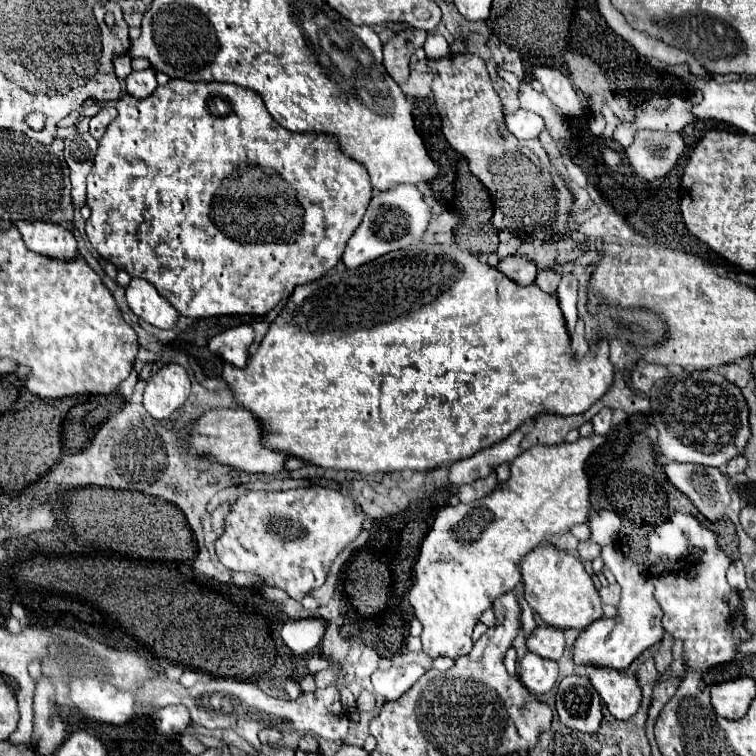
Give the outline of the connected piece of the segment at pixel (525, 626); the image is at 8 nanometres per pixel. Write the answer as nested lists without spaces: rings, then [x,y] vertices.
[[[518,591],[516,593],[516,597],[518,597],[518,603],[520,603],[520,607],[522,607],[522,631],[524,631],[524,637],[528,639],[528,635],[536,629],[536,621],[534,621],[534,611],[532,611],[532,607],[524,601],[524,597],[522,597],[522,591]]]

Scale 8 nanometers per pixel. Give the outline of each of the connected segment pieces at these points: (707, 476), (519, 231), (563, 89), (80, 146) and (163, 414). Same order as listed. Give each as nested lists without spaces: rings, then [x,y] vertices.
[[[674,461],[664,463],[662,469],[668,481],[682,491],[708,521],[718,521],[726,515],[730,493],[728,479],[720,469]]]
[[[450,53],[436,61],[428,59],[428,67],[438,71],[438,77],[432,81],[432,93],[442,117],[442,133],[452,149],[466,157],[472,175],[488,189],[494,207],[490,223],[498,231],[508,229],[522,241],[514,255],[526,257],[526,241],[536,247],[560,243],[560,227],[566,227],[570,221],[576,199],[538,141],[520,141],[504,129],[500,97],[492,87],[484,61],[476,55]]]
[[[538,65],[538,73],[532,73],[532,79],[536,79],[542,89],[544,95],[562,109],[562,113],[566,115],[582,115],[582,105],[580,99],[570,83],[570,79],[556,67],[550,65]]]
[[[74,133],[64,139],[64,144],[64,157],[72,179],[72,203],[76,209],[82,209],[86,205],[86,177],[92,171],[98,143],[90,133]]]
[[[168,363],[162,369],[158,369],[156,375],[152,375],[148,379],[148,385],[144,391],[144,407],[154,419],[166,419],[166,417],[170,417],[172,411],[176,411],[184,405],[188,395],[190,395],[190,375],[188,375],[186,367],[182,367],[180,363]]]

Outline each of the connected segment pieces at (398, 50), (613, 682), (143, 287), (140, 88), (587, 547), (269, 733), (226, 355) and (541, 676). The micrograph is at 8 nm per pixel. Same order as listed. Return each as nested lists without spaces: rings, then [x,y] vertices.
[[[406,29],[396,33],[386,45],[384,45],[384,67],[388,75],[398,83],[408,81],[408,67],[410,57],[418,47],[424,47],[426,31],[421,29]]]
[[[584,665],[584,671],[592,687],[616,719],[628,719],[638,711],[642,693],[634,675],[596,665]]]
[[[130,279],[126,287],[126,299],[130,309],[144,319],[146,323],[160,327],[160,329],[172,329],[178,321],[178,313],[174,307],[170,307],[164,299],[160,299],[158,291],[152,283],[146,279]]]
[[[154,69],[132,71],[126,77],[126,91],[128,91],[128,95],[132,95],[134,99],[146,99],[148,95],[152,95],[154,89],[158,87],[154,75],[156,75]]]
[[[584,541],[578,545],[578,553],[582,559],[588,559],[588,561],[594,561],[596,557],[600,557],[600,545],[596,543],[590,543],[590,541]]]
[[[264,729],[264,731],[260,731],[260,741],[262,741],[262,745],[282,745],[282,733],[280,731],[274,731],[274,729]]]
[[[240,325],[234,329],[228,329],[208,341],[208,349],[214,355],[220,355],[228,363],[234,363],[236,367],[244,367],[248,359],[248,347],[254,341],[254,331],[250,325]]]
[[[528,653],[524,659],[520,659],[520,681],[532,695],[548,693],[558,681],[558,663]]]

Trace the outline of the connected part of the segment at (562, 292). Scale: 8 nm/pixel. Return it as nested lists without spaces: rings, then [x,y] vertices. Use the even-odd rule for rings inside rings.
[[[566,273],[558,285],[558,303],[560,303],[568,331],[572,331],[576,327],[576,321],[578,321],[578,317],[576,317],[576,301],[578,301],[576,289],[578,289],[576,277]]]

